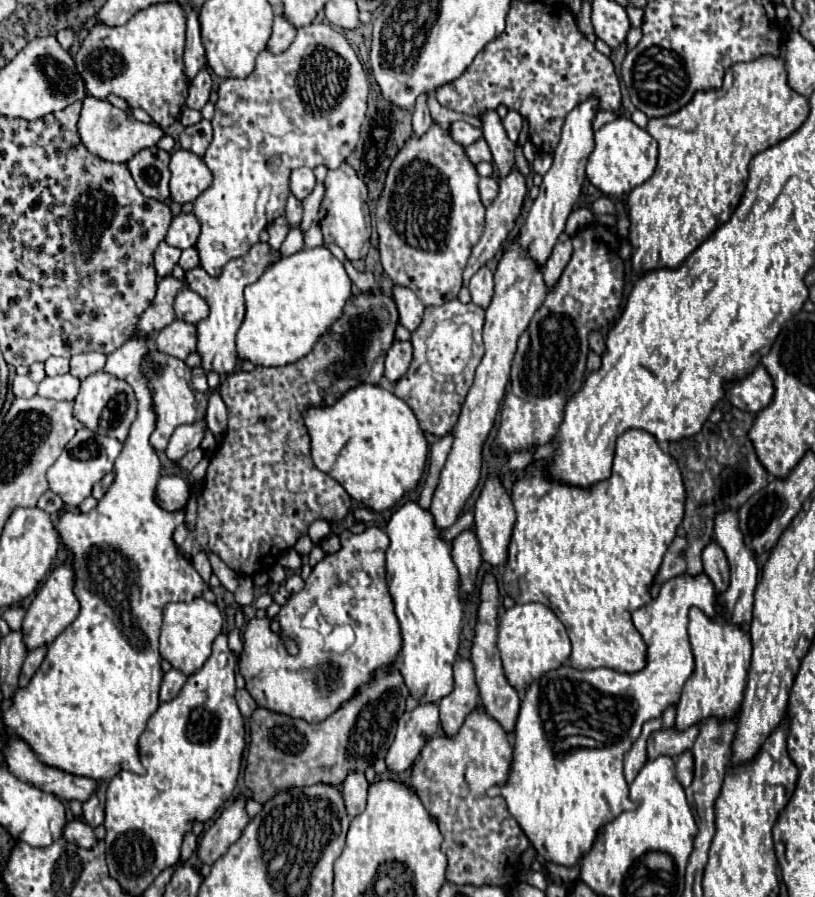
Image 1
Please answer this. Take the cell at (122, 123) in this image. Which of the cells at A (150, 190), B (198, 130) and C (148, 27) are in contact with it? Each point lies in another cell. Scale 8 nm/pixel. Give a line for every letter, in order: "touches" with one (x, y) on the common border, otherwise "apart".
A: touches (139, 151)
B: apart
C: touches (96, 97)

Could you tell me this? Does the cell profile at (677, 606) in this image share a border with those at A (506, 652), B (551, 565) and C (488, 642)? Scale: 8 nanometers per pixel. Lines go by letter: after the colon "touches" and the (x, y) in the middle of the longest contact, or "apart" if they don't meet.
A: touches (541, 675)
B: touches (614, 669)
C: touches (516, 715)

